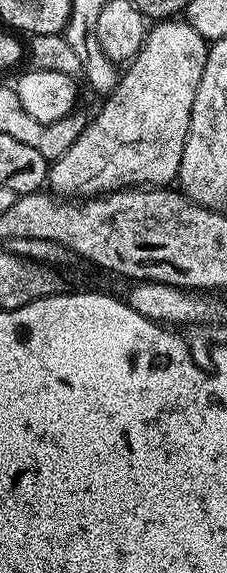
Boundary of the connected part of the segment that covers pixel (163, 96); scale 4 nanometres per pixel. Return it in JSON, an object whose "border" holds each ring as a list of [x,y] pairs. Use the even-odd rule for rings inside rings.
{"border":[[[182,18],[161,19],[153,23],[147,29],[138,54],[123,69],[114,90],[107,93],[105,100],[108,101],[97,110],[96,117],[88,125],[85,123],[81,127],[74,146],[70,146],[70,150],[66,150],[66,154],[57,160],[51,161],[47,187],[61,198],[91,198],[126,188],[164,188],[171,185],[181,162],[194,94],[206,66],[209,47],[209,41],[203,40]]]}

